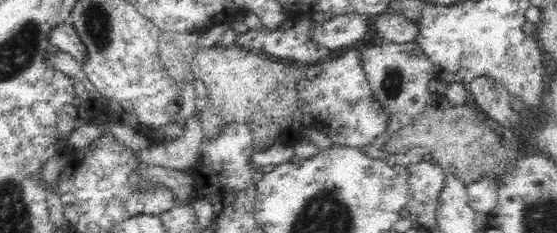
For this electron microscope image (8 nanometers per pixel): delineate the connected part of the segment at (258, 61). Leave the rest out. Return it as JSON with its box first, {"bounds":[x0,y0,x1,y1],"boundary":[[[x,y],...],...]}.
{"bounds":[191,45,314,153],"boundary":[[[237,45],[200,47],[192,57],[191,70],[208,90],[207,108],[201,117],[204,139],[212,140],[230,123],[250,127],[254,152],[260,153],[279,143],[294,147],[304,141],[304,131],[314,129],[312,117],[298,109],[296,83],[306,73],[305,64],[296,60],[278,60]]]}

